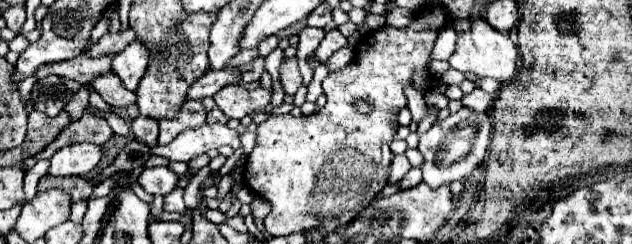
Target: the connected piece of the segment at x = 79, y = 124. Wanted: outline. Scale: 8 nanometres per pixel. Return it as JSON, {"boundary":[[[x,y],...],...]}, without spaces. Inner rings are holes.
{"boundary":[[[85,112],[79,120],[71,122],[61,134],[55,144],[49,144],[35,160],[25,160],[25,168],[31,168],[39,158],[51,158],[59,148],[75,144],[75,142],[93,142],[93,144],[105,144],[113,136],[113,130],[105,118],[93,116]]]}

